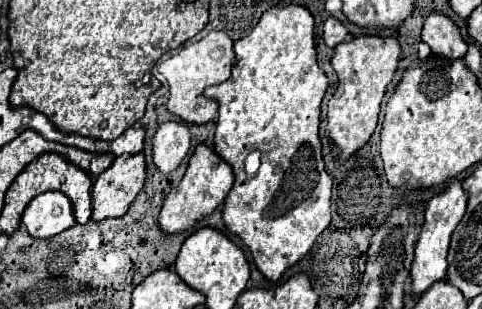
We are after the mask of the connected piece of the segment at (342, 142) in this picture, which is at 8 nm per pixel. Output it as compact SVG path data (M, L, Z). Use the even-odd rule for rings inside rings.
M358 35L334 47L332 67L338 75L338 87L328 101L328 135L332 139L332 153L336 159L346 161L354 151L362 149L374 133L380 103L394 77L400 55L400 43L390 35Z

